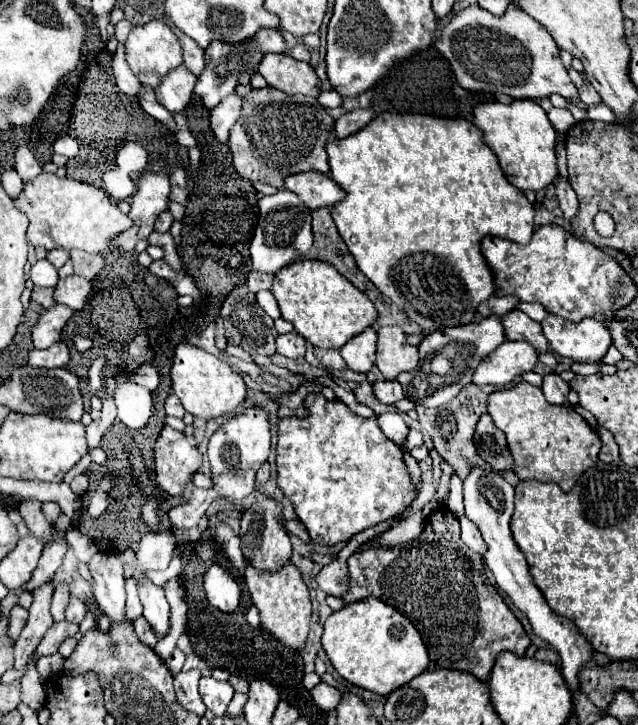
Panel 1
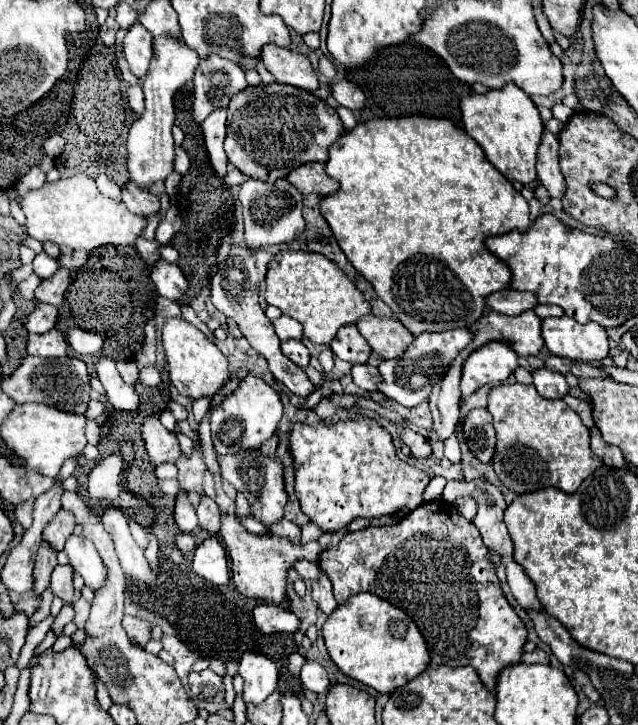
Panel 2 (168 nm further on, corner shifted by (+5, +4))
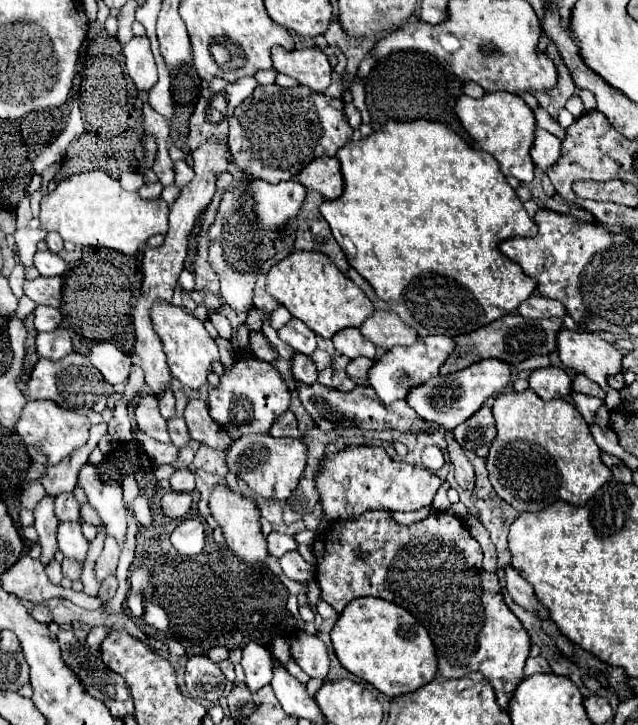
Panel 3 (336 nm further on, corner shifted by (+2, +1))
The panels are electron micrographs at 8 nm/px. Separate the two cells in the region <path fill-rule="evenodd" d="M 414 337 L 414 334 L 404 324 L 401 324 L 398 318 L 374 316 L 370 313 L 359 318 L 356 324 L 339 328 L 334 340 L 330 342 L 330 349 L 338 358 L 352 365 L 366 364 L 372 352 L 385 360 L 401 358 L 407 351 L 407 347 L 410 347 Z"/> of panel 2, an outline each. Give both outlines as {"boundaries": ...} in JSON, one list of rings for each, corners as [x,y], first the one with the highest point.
{"boundaries":[[[[370,313],[359,318],[356,326],[372,352],[385,360],[401,358],[415,337],[395,317],[380,317]]],[[[356,324],[342,326],[330,342],[331,351],[350,364],[366,364],[372,354],[371,346],[361,336]]]]}

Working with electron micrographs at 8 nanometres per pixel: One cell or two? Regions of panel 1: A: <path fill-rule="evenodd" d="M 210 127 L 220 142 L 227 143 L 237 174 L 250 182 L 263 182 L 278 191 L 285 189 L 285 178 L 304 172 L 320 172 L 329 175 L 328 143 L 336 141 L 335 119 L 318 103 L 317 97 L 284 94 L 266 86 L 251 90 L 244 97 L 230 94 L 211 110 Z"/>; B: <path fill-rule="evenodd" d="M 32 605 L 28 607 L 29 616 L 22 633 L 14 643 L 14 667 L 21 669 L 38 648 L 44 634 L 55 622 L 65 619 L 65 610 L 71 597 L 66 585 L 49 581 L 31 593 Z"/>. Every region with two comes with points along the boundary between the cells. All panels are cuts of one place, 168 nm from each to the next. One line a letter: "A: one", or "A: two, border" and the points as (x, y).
A: two, border (242, 97), (241, 111), (229, 129), (227, 142)
B: two, border (55, 586), (50, 600), (50, 613), (54, 620)

